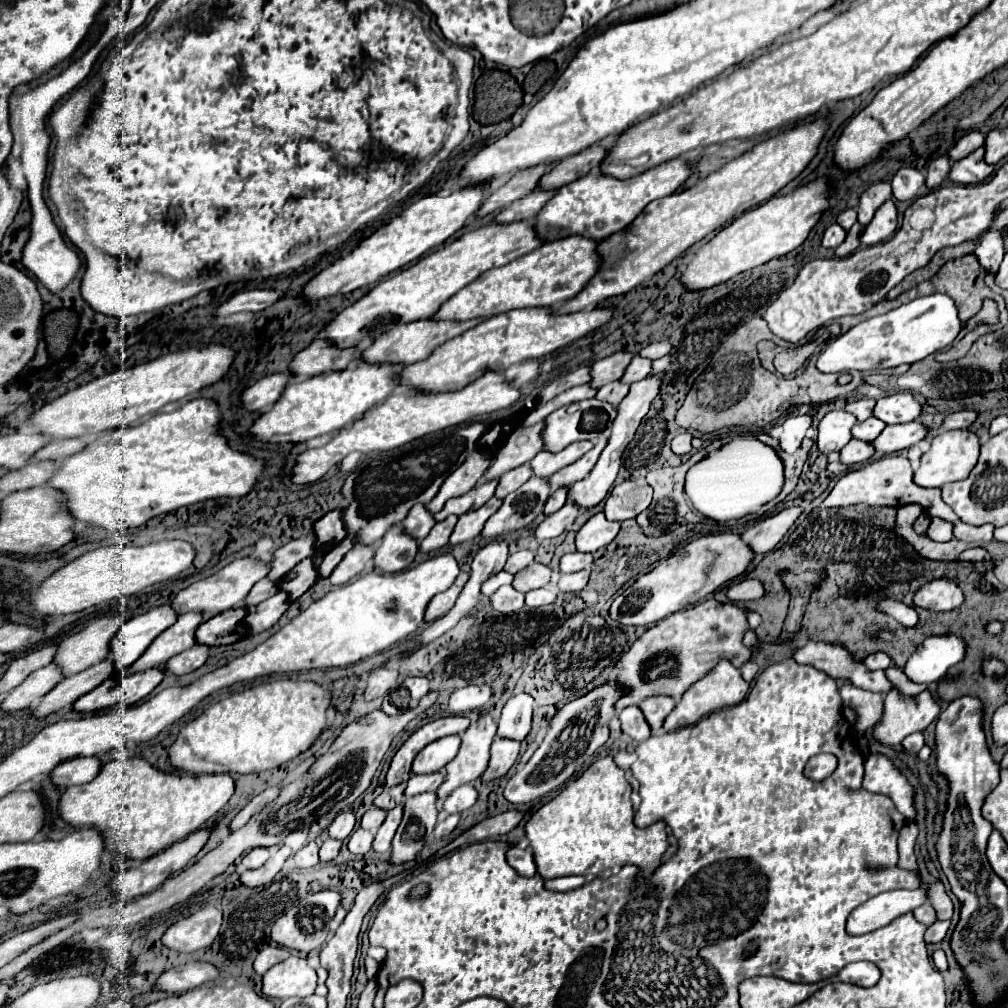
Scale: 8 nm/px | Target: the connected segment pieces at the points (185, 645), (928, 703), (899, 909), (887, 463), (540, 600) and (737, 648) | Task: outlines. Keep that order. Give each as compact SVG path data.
M200 612L180 614L176 624L164 630L164 634L160 634L160 638L152 642L152 646L142 654L140 660L134 662L134 666L128 668L128 672L134 674L134 672L154 668L154 666L164 666L172 656L192 648L196 644L196 630L202 622L204 618Z
M894 688L886 696L884 714L880 722L874 724L872 736L882 746L898 746L908 734L924 732L938 712L940 706L928 690L916 698L908 698Z
M892 890L882 892L860 904L848 918L848 934L868 934L876 928L888 926L894 918L918 908L926 902L924 890Z
M886 456L880 460L872 460L864 466L860 466L858 470L848 472L846 476L842 476L836 486L832 488L832 492L828 494L828 498L824 500L826 508L842 508L842 506L854 506L854 504L868 504L868 506L894 506L900 508L904 504L918 504L924 508L924 512L930 518L942 518L946 522L954 524L954 537L962 542L976 544L976 542L990 542L992 540L992 526L970 526L960 522L960 518L948 510L948 506L942 502L940 498L940 490L938 488L920 488L914 484L912 480L912 466L908 462L908 458L904 456Z
M538 588L526 594L526 606L528 608L540 608L546 604L552 604L556 600L556 590L550 588Z
M714 598L656 622L616 664L616 680L630 688L630 694L618 700L616 710L638 704L640 698L650 698L652 694L670 694L680 702L684 690L712 672L722 658L730 658L736 668L742 668L752 656L752 652L742 646L744 630L748 630L746 612L732 604L720 604Z

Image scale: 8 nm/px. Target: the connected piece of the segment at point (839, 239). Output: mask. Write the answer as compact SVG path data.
M832 224L826 228L824 232L824 238L822 238L822 246L824 248L838 248L846 238L846 230L838 224Z

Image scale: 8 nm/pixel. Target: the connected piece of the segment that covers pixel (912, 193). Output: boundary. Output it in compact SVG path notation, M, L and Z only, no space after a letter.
M900 168L892 178L892 190L896 200L916 200L922 192L924 176L916 168Z

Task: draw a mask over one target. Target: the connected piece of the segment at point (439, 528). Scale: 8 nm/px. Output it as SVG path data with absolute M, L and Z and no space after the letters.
M448 516L444 522L438 522L430 534L420 542L420 550L422 552L434 552L434 550L442 550L444 546L448 546L448 538L454 532L454 526L458 522L458 516Z

